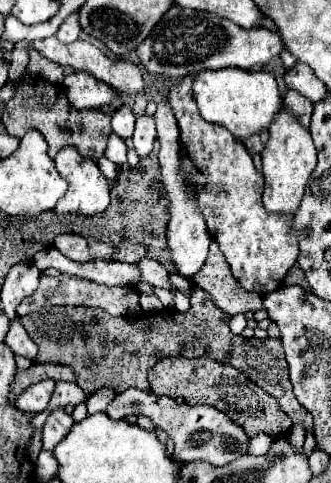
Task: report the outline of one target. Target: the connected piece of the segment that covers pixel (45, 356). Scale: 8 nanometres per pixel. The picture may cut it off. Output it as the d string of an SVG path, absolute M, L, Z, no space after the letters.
M193 290L191 308L187 312L151 312L143 314L143 318L127 318L127 316L109 316L99 308L43 308L35 314L27 314L21 320L33 342L39 346L37 362L45 364L63 364L73 368L77 376L77 384L91 396L99 388L113 388L117 394L127 388L149 390L147 372L163 358L183 356L183 358L199 358L209 356L217 362L229 364L241 370L247 378L251 378L259 388L277 398L285 414L295 422L303 424L305 430L313 428L313 418L299 406L291 382L289 368L285 360L285 352L281 348L279 338L241 338L233 334L227 326L229 314L219 310L211 298L203 290Z

